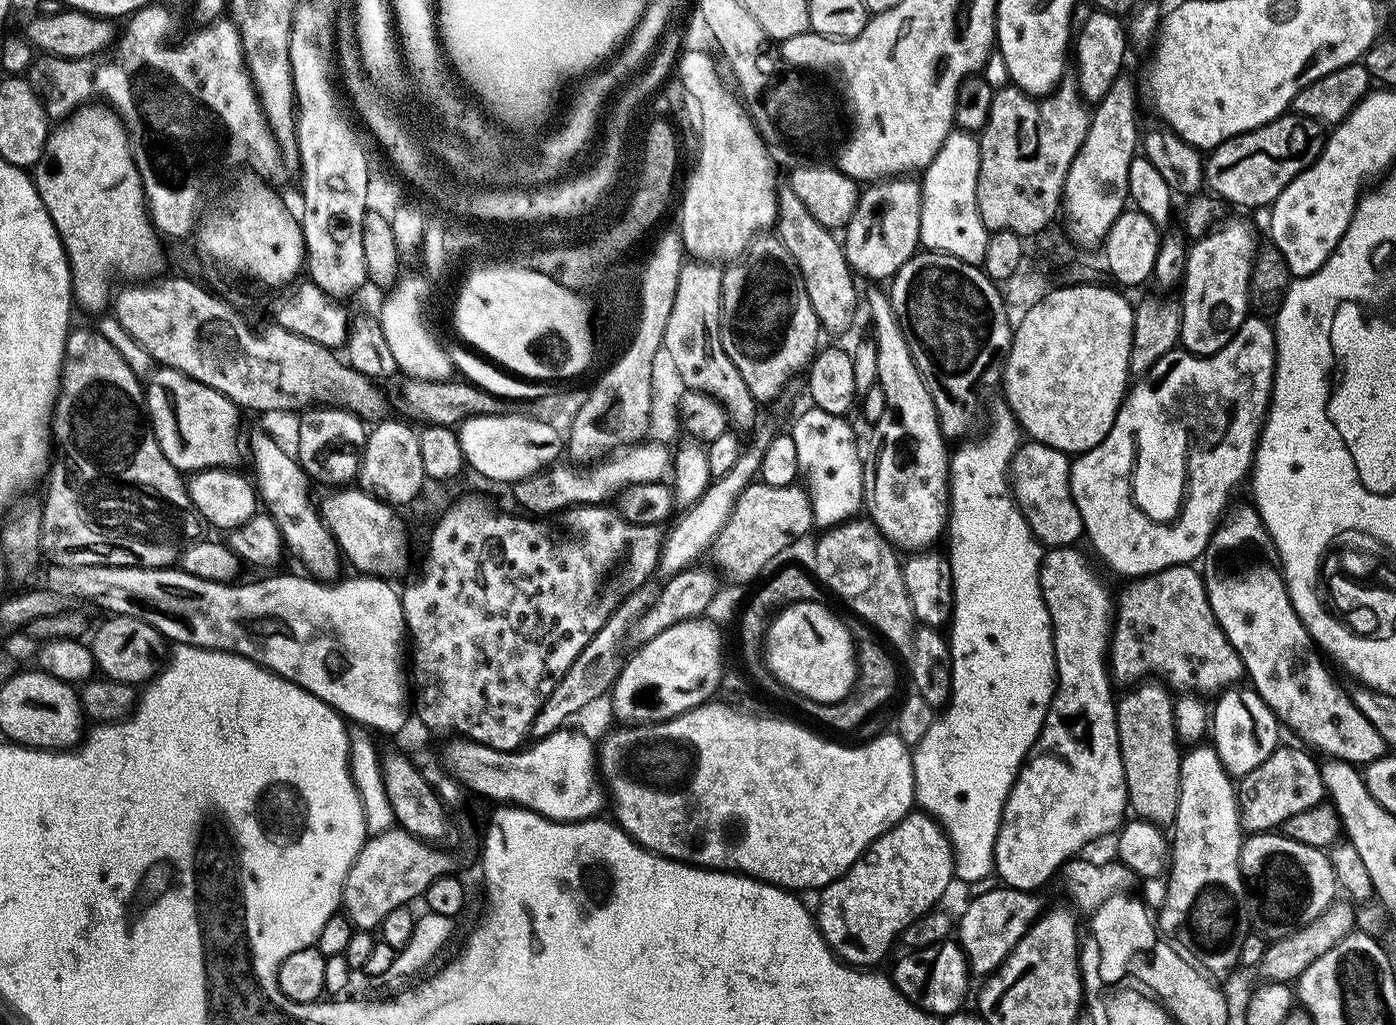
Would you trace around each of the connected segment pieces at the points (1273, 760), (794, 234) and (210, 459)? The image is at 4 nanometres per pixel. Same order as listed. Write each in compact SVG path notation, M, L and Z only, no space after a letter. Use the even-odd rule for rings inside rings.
M1277 747L1254 771L1241 777L1237 787L1237 805L1240 809L1240 827L1245 833L1273 831L1294 814L1314 808L1323 801L1326 793L1319 763L1312 760L1309 751L1302 750Z
M784 186L778 192L778 229L780 240L792 263L798 266L800 279L806 286L810 306L818 318L821 329L828 332L844 332L853 327L858 301L856 301L856 284L854 273L844 257L844 245L836 240L831 231L823 228L818 221L802 206L802 202L791 186Z
M161 367L151 378L152 385L146 388L148 418L152 421L152 429L156 435L158 446L162 446L162 454L181 474L195 474L205 469L231 469L240 460L240 416L241 409L231 400L227 400L218 390L199 384L194 378L182 374L173 368Z

